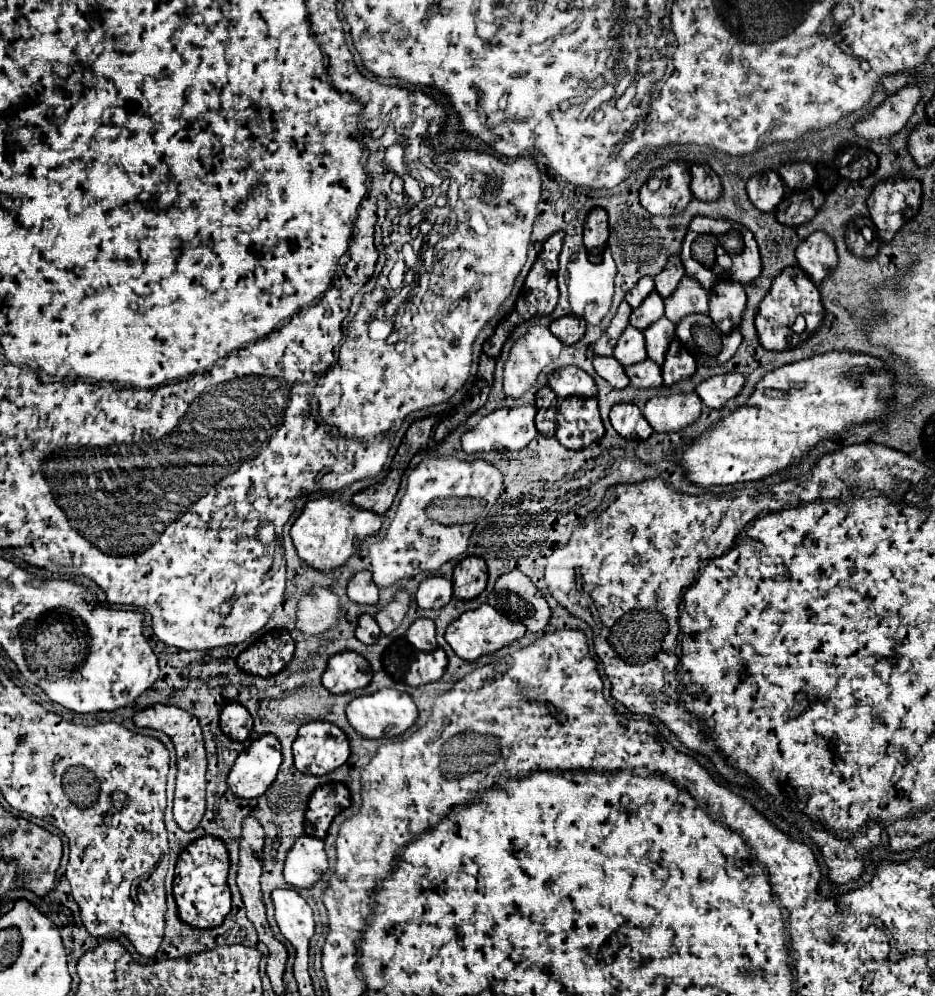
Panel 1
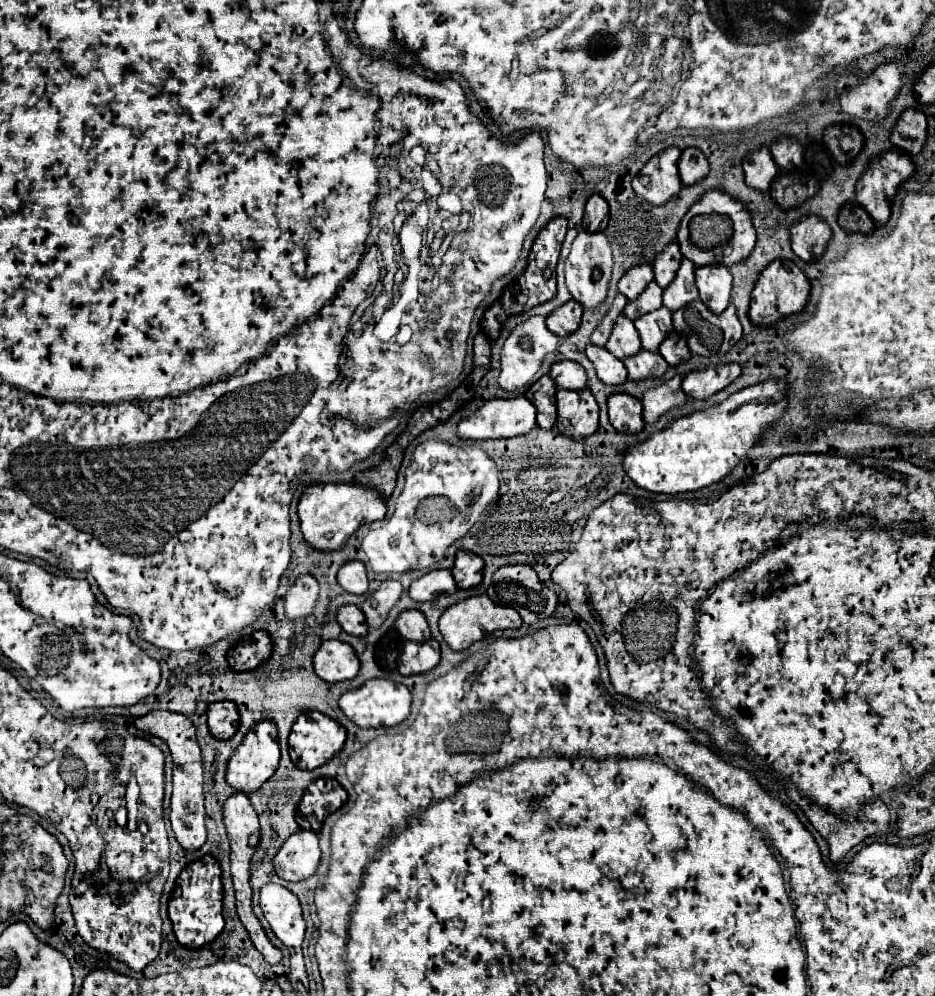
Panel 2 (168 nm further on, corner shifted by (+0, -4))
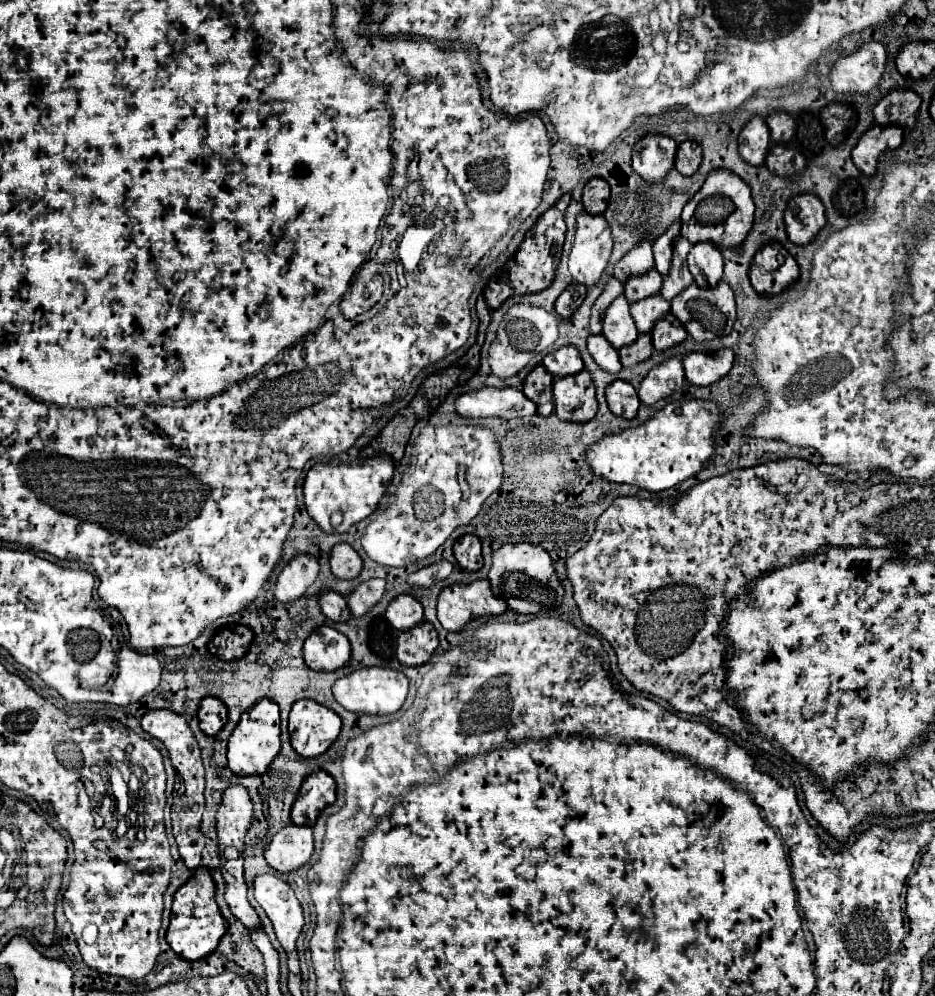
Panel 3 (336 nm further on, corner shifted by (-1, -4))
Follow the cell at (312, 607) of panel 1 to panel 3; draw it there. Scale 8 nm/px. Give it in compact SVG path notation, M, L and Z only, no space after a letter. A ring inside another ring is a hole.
M312 555L294 557L288 563L288 567L284 567L282 573L278 575L274 597L280 603L292 603L300 599L308 591L308 587L316 581L318 571L320 571L320 565L316 557Z

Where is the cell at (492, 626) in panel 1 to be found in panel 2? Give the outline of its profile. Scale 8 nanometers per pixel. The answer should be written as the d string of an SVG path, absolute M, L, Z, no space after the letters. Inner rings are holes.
M475 595L475 597L469 597L469 599L449 605L439 619L439 631L451 649L463 651L471 643L483 639L487 633L493 633L495 629L519 629L521 623L523 621L515 609L495 605L487 595Z

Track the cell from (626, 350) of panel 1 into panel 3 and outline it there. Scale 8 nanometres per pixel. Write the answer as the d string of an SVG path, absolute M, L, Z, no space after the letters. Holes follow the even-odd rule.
M618 297L608 311L604 313L604 331L602 335L610 341L614 349L628 347L636 341L638 331L634 319L630 317L630 303L624 297Z

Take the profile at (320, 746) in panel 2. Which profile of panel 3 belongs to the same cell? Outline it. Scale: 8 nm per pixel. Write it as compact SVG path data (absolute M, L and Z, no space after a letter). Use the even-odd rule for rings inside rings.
M300 699L290 711L290 743L300 757L318 757L338 739L340 717L310 699Z

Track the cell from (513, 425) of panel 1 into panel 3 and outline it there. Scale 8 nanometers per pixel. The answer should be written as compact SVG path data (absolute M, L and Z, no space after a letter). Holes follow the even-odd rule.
M484 387L478 391L470 391L456 399L456 413L464 419L520 419L536 413L536 405L524 397L522 391L508 387L508 389L494 389Z

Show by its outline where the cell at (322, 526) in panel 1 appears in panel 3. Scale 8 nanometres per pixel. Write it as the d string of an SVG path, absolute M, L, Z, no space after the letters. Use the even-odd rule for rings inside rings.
M388 455L374 457L368 461L354 461L354 463L332 463L332 465L314 465L306 479L304 479L304 505L308 515L324 529L324 533L344 533L358 521L366 519L378 509L380 499L384 497L388 485L394 477L394 465ZM334 511L342 513L342 523L338 527L330 525L330 515Z

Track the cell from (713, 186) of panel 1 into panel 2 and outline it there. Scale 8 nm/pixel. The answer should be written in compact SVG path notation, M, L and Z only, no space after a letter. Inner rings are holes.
M697 147L683 149L683 153L677 161L677 167L679 167L683 185L691 185L709 173L709 163L707 163L705 155L701 153L701 149L697 149Z

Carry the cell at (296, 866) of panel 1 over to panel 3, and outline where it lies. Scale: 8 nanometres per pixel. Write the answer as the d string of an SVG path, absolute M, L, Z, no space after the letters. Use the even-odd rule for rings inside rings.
M288 825L276 833L264 853L268 865L278 873L292 873L306 865L314 853L310 827Z

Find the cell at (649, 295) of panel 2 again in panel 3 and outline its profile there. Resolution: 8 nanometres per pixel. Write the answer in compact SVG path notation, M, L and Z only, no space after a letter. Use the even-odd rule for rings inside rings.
M650 269L646 275L632 277L624 283L624 297L630 303L636 303L642 301L644 297L652 297L660 293L660 285L662 285L662 275L656 273L656 269Z

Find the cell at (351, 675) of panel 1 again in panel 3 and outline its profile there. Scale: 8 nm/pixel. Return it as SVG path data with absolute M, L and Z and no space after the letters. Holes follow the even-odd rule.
M320 627L304 641L304 661L314 671L342 669L350 655L350 641L332 627Z

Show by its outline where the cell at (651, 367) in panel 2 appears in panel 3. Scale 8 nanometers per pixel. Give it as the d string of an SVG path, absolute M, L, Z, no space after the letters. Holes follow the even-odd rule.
M640 335L632 345L628 347L622 347L618 353L620 353L620 361L624 367L634 367L646 359L650 359L652 355L652 341L650 341L650 335Z

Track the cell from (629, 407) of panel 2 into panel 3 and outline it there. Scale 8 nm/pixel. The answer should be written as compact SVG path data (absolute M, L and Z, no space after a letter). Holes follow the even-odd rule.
M614 381L606 387L606 401L614 415L624 419L634 419L640 407L636 389L626 381Z

